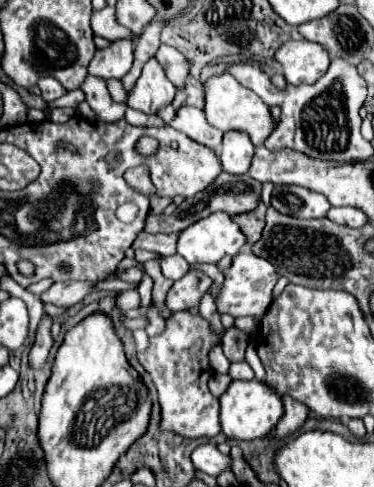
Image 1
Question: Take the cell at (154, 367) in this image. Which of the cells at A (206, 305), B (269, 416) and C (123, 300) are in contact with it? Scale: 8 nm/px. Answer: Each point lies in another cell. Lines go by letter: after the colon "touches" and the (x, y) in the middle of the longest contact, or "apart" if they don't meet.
A: touches (208, 321)
B: touches (219, 415)
C: apart

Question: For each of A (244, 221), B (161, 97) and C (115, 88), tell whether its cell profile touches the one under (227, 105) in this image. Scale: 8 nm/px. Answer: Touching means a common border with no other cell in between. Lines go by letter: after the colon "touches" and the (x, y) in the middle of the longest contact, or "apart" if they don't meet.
A: apart
B: apart
C: apart

